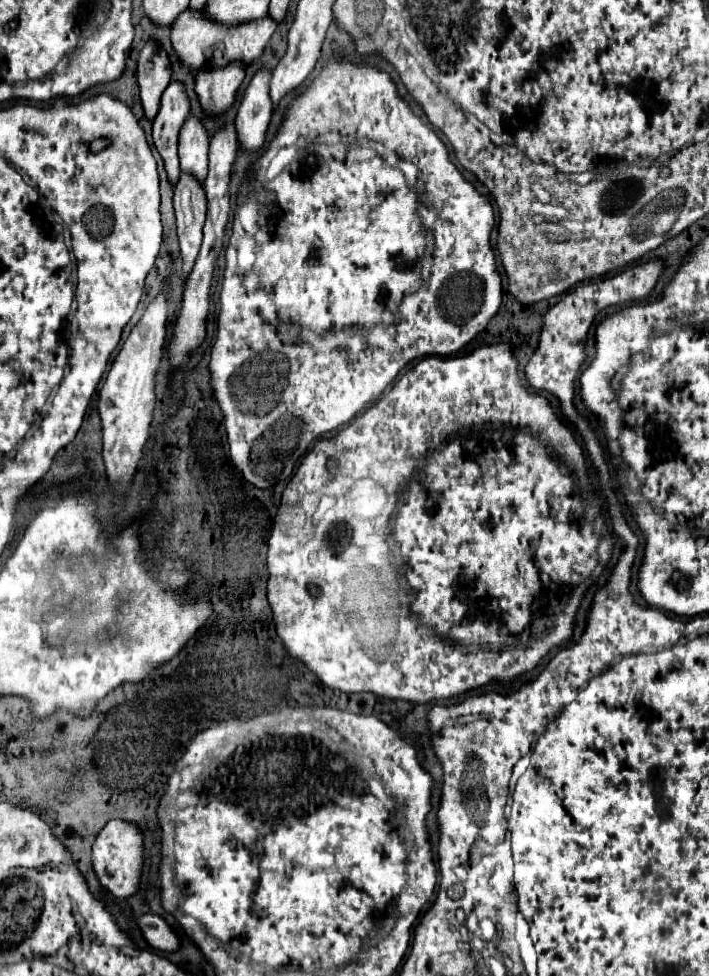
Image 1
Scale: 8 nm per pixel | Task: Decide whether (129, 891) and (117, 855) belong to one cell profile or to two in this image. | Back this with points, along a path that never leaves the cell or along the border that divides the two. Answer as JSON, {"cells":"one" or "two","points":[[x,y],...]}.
{"cells":"one","points":[[130,881],[127,861]]}

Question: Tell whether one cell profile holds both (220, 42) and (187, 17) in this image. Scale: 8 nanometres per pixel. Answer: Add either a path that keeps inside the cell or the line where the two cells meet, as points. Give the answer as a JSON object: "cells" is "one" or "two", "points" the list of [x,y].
{"cells":"one","points":[[197,35]]}

